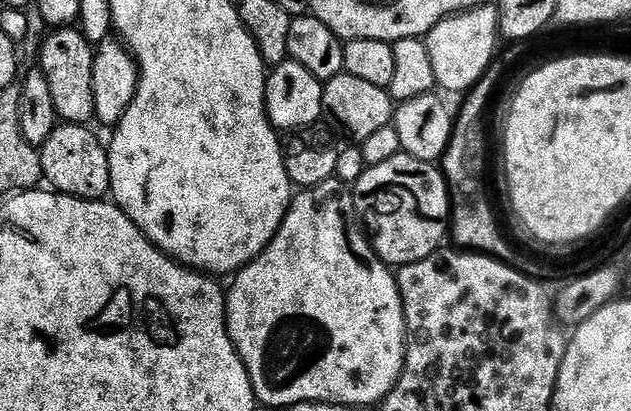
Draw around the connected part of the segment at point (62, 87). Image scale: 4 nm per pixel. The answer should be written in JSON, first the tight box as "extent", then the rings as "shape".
{"extent":[38,28,94,124],"shape":[[[56,28],[43,39],[38,55],[38,68],[50,84],[57,119],[64,124],[88,124],[94,118],[94,88],[92,87],[93,43],[76,28]]]}

